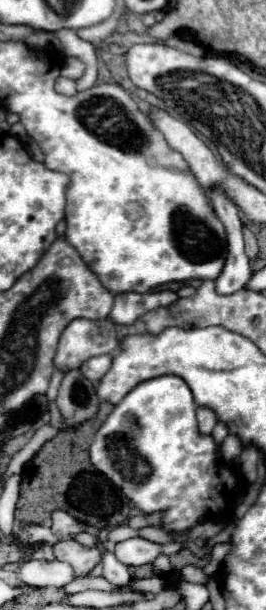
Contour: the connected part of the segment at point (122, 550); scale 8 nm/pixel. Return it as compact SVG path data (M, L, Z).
M133 537L127 541L117 543L115 547L115 557L125 563L125 565L145 565L153 563L161 553L177 553L183 549L184 543L170 542L166 544L151 543L141 537Z

